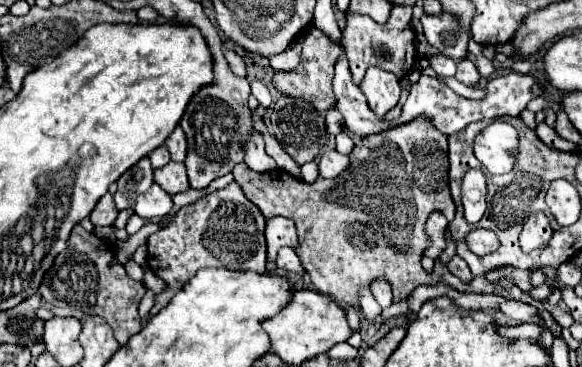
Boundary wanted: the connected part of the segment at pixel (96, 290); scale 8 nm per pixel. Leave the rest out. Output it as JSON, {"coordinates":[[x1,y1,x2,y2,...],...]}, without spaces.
{"coordinates":[[82,225,74,227,70,235,70,247,54,259,50,273,38,291,52,307,68,307,72,311,84,311,102,317,114,329,114,337,120,345,126,345,128,339,142,329,138,305,146,293,144,283,130,279,124,265,118,263,116,253,104,243,104,239,84,231]]}

